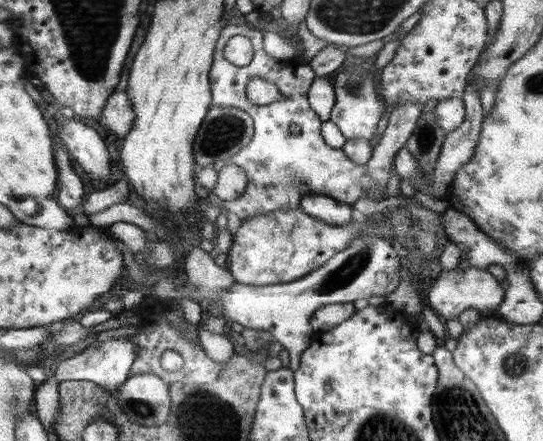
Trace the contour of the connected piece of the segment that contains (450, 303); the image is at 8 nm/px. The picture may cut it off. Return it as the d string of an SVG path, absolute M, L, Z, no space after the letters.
M470 267L465 271L450 270L440 272L431 283L428 293L428 304L434 313L442 320L456 320L465 310L473 307L478 311L493 309L494 311L502 303L505 296L505 283L496 280L488 270Z

